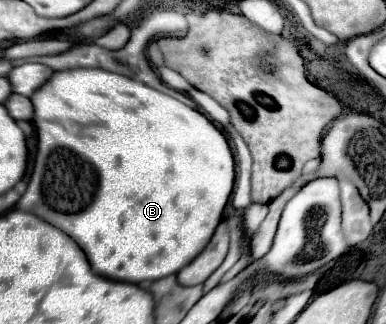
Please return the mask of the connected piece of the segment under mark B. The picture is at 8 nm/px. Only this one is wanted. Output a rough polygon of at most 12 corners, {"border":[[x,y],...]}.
{"border":[[104,69],[30,97],[16,209],[92,271],[176,275],[234,185],[196,109]]}

